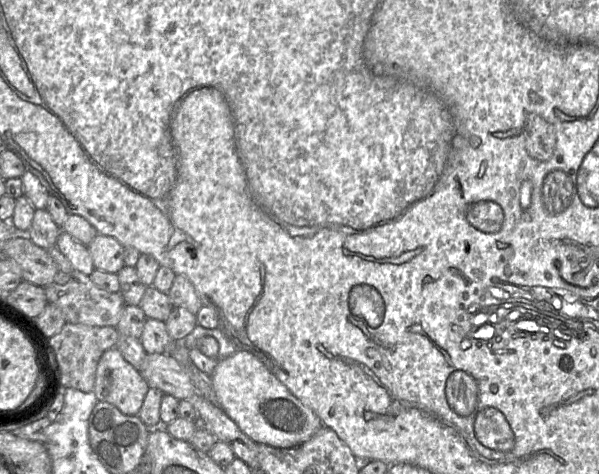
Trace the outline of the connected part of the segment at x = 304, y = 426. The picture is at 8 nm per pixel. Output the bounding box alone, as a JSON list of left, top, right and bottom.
[210,349,323,448]

